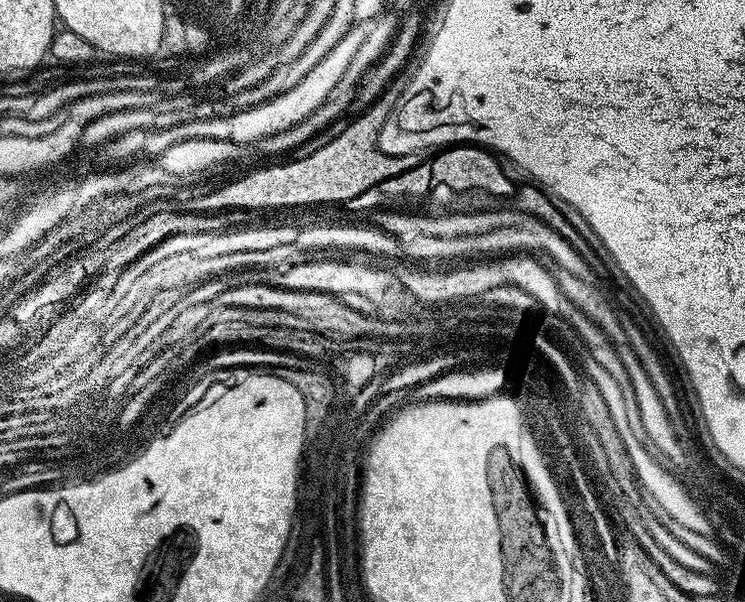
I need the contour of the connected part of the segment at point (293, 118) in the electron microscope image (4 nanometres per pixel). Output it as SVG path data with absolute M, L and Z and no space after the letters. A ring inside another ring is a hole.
M346 31L339 37L336 46L319 64L314 66L294 88L284 92L282 95L270 99L262 104L245 107L233 117L219 118L213 116L209 120L194 121L183 125L176 125L162 130L134 130L123 135L115 136L113 139L100 144L96 148L98 153L99 169L110 170L115 164L131 161L135 158L158 158L168 148L181 141L190 139L212 139L212 140L234 140L237 142L255 142L263 140L274 133L304 121L306 117L314 112L328 98L326 92L326 74L337 77L345 69L345 60L352 59L365 42L365 35L355 34L354 31Z

